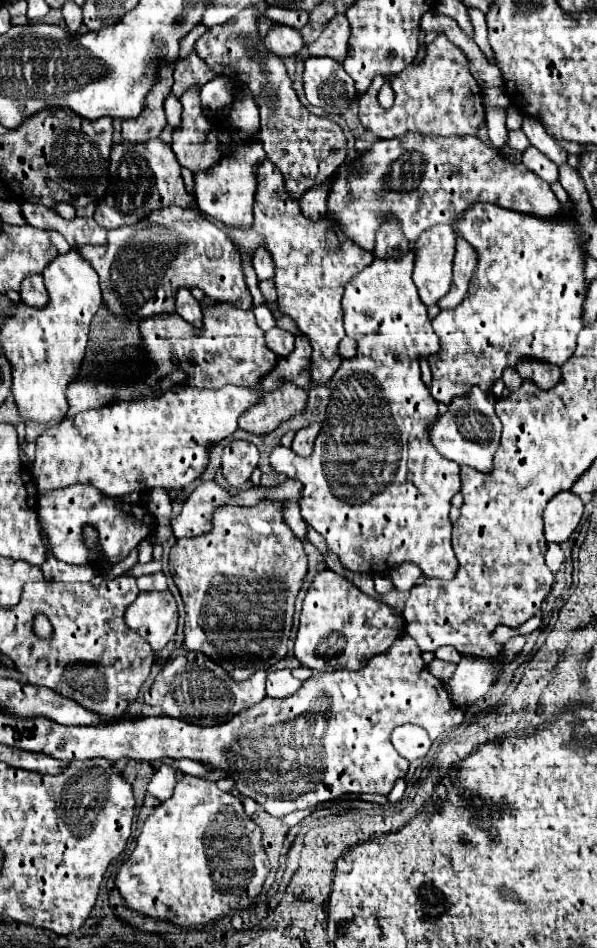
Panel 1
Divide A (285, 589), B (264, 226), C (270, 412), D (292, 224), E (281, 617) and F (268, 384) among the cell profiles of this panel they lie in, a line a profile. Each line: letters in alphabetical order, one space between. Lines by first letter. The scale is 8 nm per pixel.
A E
B D
C
F

